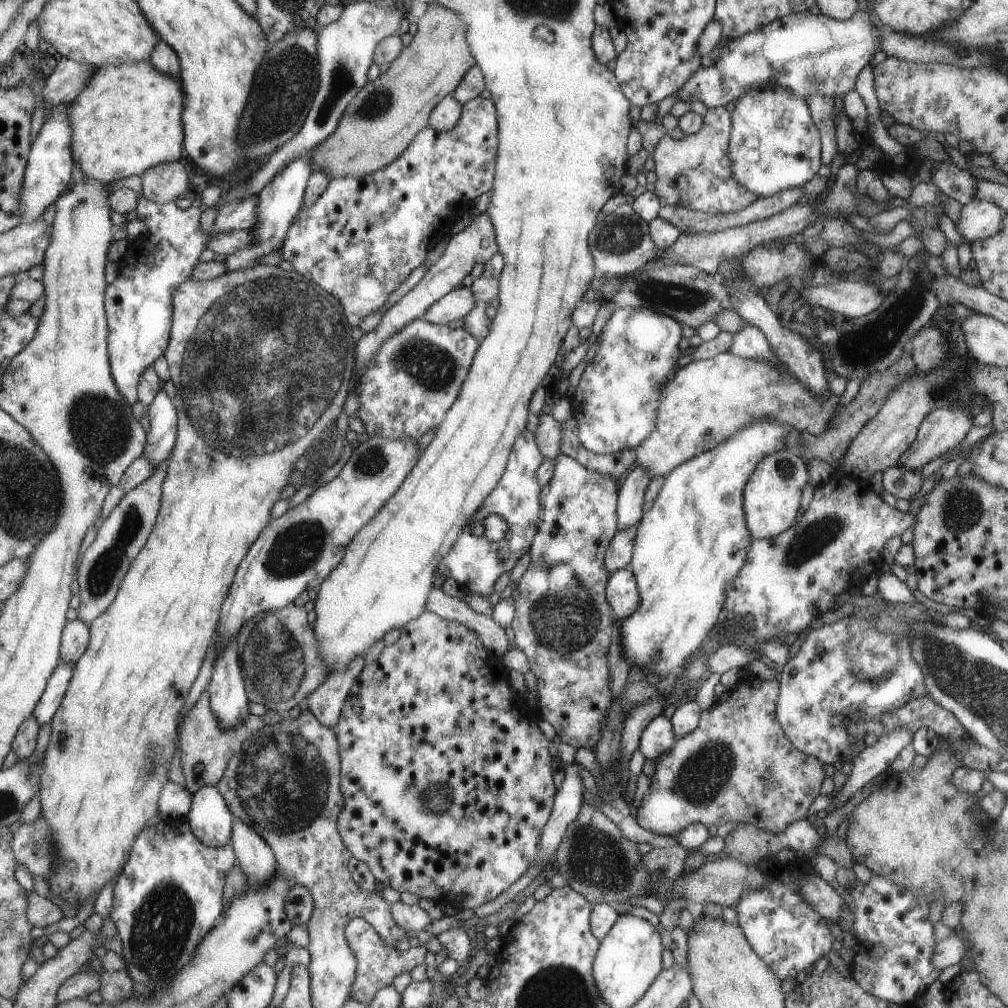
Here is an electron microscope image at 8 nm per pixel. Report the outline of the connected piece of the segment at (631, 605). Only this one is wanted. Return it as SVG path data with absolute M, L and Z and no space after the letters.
M628 567L610 573L605 591L606 600L618 622L629 617L639 604L637 585Z

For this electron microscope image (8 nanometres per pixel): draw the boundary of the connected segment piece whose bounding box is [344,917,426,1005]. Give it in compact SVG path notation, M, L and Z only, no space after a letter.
M354 917L347 922L344 934L349 948L351 948L356 960L356 975L350 987L349 998L355 1002L368 1005L377 998L377 993L387 985L391 985L393 978L403 971L410 971L414 966L423 963L423 956L426 948L423 945L409 947L405 951L399 951L388 945L382 937L375 932L375 929L362 918Z

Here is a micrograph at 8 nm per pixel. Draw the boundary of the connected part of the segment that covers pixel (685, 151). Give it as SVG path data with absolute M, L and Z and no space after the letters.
M709 107L697 132L680 139L665 134L659 139L651 157L656 174L654 193L661 207L677 205L702 213L725 214L740 211L757 200L759 196L740 185L731 174L729 140L732 126L725 107Z

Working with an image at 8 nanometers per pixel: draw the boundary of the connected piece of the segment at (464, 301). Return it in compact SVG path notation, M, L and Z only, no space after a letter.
M469 287L451 290L434 302L421 318L433 324L447 325L451 320L464 318L474 307L474 296Z

